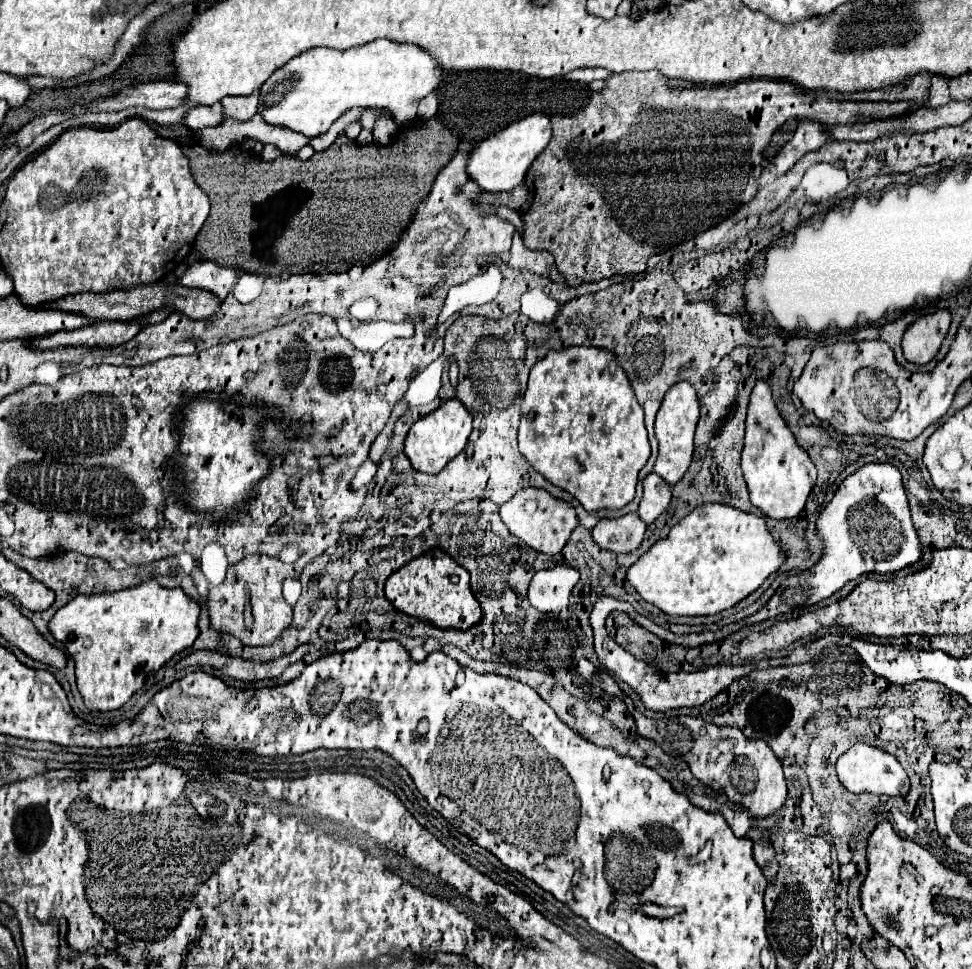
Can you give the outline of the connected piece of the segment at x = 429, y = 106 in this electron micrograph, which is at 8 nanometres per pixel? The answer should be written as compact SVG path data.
M426 96L424 102L420 102L418 106L418 118L434 118L438 112L438 100L436 96Z

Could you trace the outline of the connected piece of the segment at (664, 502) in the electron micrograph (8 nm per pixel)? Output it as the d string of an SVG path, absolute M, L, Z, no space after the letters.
M648 474L644 478L644 496L638 506L638 516L652 524L670 504L670 484L664 482L658 474Z

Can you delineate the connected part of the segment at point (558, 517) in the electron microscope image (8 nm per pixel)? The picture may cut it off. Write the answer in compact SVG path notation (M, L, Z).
M540 488L518 490L508 502L504 502L504 506L500 506L500 518L506 522L508 530L516 538L544 554L558 554L564 548L570 532L578 526L574 508L568 502L558 500Z

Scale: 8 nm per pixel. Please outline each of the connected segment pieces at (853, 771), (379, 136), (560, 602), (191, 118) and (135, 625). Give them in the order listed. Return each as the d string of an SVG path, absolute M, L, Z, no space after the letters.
M856 744L846 754L842 754L836 762L836 772L842 782L842 786L854 794L870 792L870 794L888 794L888 796L906 796L910 790L910 778L906 770L900 766L900 762L874 746L868 744Z
M378 116L376 128L374 128L374 142L376 144L388 144L392 138L396 138L396 132L398 132L398 128L390 118Z
M566 566L540 570L530 582L528 600L544 614L560 614L562 610L568 610L568 598L578 578L580 574Z
M218 102L212 106L194 106L186 114L184 126L188 126L190 130L204 130L210 126L220 126L224 120L226 120L226 116L224 116L224 110Z
M148 580L136 588L126 588L120 592L76 596L52 616L48 630L58 642L66 646L68 654L74 658L76 682L86 708L106 712L122 708L150 676L154 676L178 652L194 644L198 636L198 614L198 604L190 600L182 588L164 588L158 582Z

